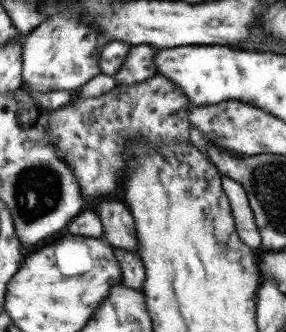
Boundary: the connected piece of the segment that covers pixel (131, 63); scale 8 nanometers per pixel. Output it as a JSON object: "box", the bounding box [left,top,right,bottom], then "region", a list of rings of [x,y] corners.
{"box":[114,45,155,84],"region":[[[148,45],[130,46],[122,65],[116,70],[114,76],[119,84],[137,84],[148,80],[155,75],[153,64],[153,51],[155,48]]]}

